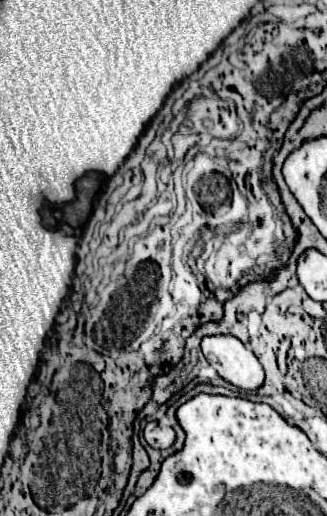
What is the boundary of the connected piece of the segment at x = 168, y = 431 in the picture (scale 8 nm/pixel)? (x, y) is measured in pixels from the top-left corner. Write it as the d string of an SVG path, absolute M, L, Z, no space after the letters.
M147 422L147 426L143 428L143 438L149 446L163 450L163 448L169 448L173 444L175 432L165 422Z

